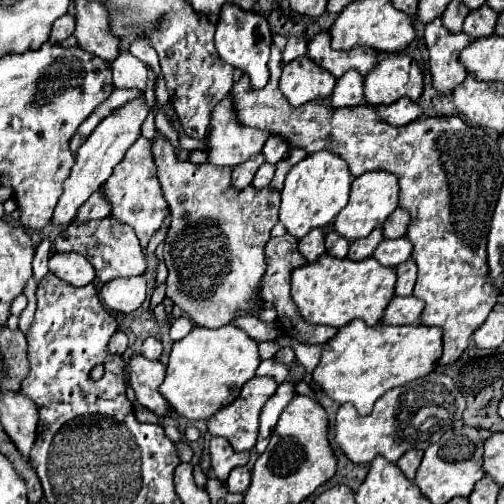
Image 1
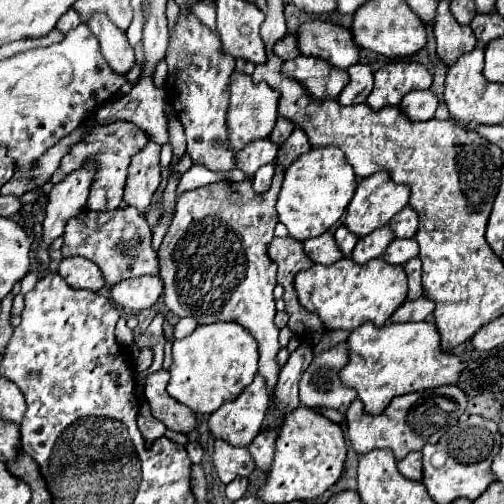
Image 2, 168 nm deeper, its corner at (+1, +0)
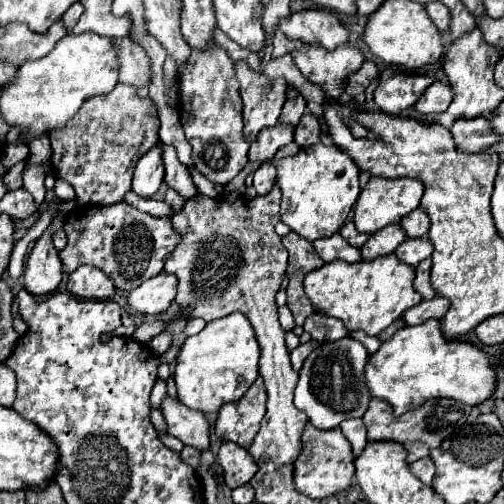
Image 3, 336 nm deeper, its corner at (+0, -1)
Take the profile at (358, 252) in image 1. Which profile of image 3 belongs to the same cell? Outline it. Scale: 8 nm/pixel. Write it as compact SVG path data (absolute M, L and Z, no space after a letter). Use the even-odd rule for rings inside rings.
M387 225L383 229L379 229L379 233L373 233L367 243L361 247L361 257L365 261L371 261L375 257L381 255L389 255L397 249L397 245L401 245L405 241L405 233L399 225Z

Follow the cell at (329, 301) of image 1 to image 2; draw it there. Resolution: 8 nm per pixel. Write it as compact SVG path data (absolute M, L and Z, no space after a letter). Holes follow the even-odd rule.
M324 232L322 236L310 238L304 242L304 252L316 262L312 268L300 272L296 276L296 290L298 290L298 298L300 304L308 310L320 316L320 320L324 322L324 326L330 330L356 330L358 326L362 326L364 322L372 322L374 326L384 326L388 322L388 318L394 314L394 310L398 310L398 306L404 304L406 300L406 290L408 290L408 278L402 266L394 266L388 264L384 258L374 258L366 264L356 264L352 258L344 258L344 254L340 252L334 234L332 232Z

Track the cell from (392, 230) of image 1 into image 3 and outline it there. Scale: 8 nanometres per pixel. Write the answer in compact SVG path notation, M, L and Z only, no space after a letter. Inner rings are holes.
M413 209L409 215L405 215L401 219L401 229L407 233L407 237L415 239L415 237L425 237L425 233L429 231L429 219L425 215L423 209Z

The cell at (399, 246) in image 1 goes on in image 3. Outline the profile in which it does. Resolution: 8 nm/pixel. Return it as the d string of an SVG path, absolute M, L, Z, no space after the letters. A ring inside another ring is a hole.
M421 237L421 239L407 239L403 241L397 249L395 249L395 255L399 257L399 261L415 267L419 265L423 259L427 259L431 255L433 247L431 247L431 241L427 237Z

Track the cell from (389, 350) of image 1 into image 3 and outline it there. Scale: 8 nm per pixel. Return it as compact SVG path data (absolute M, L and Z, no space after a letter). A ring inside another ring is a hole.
M435 319L413 327L405 325L389 341L381 343L377 353L369 355L365 365L367 389L371 397L387 401L395 415L403 415L403 411L411 411L433 397L449 397L477 405L491 397L495 389L495 371L487 355L471 343L447 341L439 325Z

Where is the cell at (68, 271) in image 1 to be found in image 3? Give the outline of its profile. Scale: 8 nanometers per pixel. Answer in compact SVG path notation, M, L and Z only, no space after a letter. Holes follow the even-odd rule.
M81 265L69 275L67 291L79 299L109 299L115 285L97 267Z

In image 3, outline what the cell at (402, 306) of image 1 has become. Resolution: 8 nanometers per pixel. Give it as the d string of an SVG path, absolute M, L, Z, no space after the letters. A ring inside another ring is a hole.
M435 295L433 299L421 301L419 305L407 309L407 311L401 315L401 319L403 319L407 325L419 325L419 323L423 323L423 321L427 321L427 319L441 319L441 317L447 313L447 309L449 309L449 299Z

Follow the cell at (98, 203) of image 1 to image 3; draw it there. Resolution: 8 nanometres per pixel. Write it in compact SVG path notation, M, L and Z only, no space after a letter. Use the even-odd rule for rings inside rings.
M119 83L111 93L87 99L67 127L51 131L53 173L57 173L57 179L73 185L79 205L107 207L121 203L131 191L135 163L157 143L157 131L155 103L149 97L139 99L135 87Z

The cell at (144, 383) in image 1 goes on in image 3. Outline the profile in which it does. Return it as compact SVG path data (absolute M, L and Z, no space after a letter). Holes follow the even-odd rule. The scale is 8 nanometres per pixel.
M165 395L161 401L161 413L165 417L169 435L199 451L209 447L209 421L201 411L191 411L177 399Z

